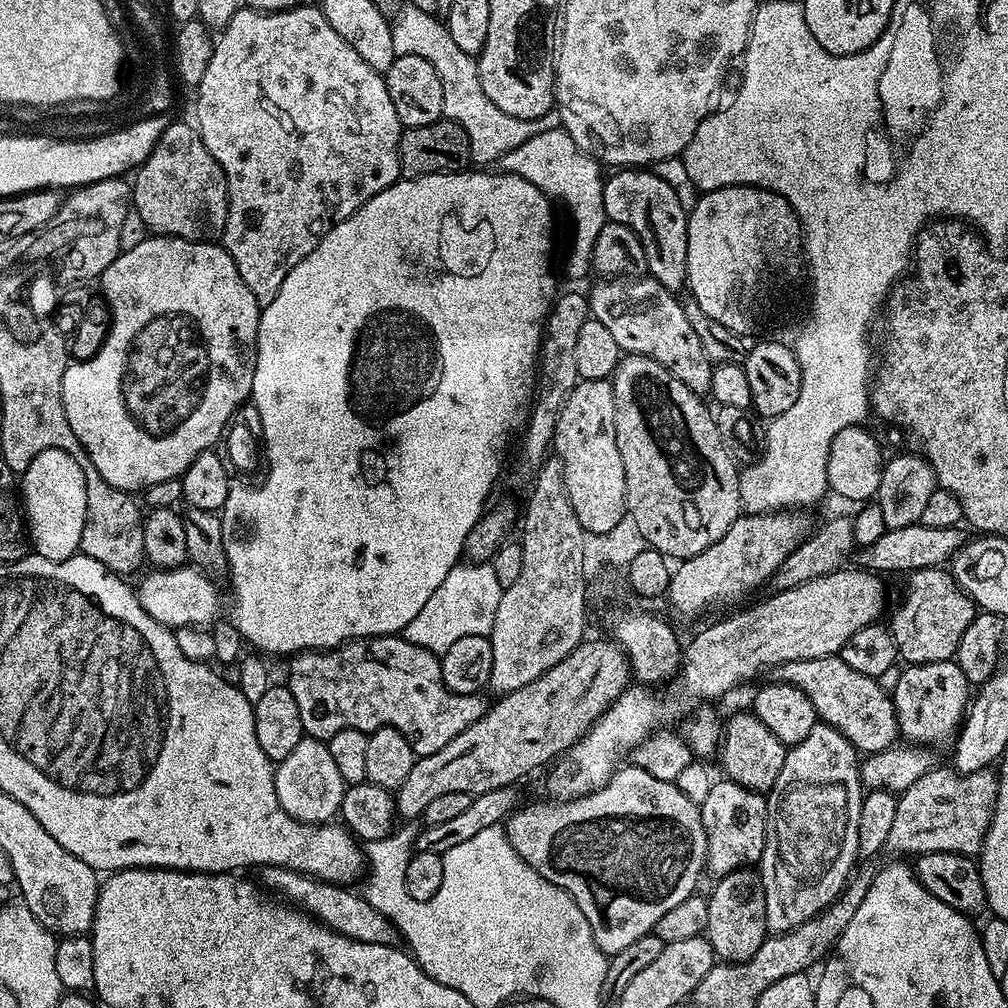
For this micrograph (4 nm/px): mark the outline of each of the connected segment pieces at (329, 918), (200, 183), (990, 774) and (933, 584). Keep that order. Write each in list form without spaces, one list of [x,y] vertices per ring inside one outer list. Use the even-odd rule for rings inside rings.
[[[268,866],[263,869],[262,875],[264,875],[265,885],[263,884],[263,887],[265,889],[271,890],[277,897],[299,906],[330,930],[334,930],[354,942],[391,944],[393,946],[401,943],[400,931],[394,928],[385,916],[378,914],[378,910],[374,910],[374,906],[370,906],[370,902],[366,902],[363,895],[356,893],[355,896],[351,892],[353,890],[351,887],[317,880],[315,876],[306,876],[302,872],[295,872],[289,868]]]
[[[169,123],[165,127],[152,153],[135,169],[130,204],[146,222],[149,233],[212,242],[224,235],[228,183],[222,166],[214,162],[214,154],[206,150],[199,131],[188,124]]]
[[[933,766],[914,786],[899,793],[894,810],[894,822],[890,826],[890,838],[886,848],[892,852],[953,852],[963,856],[979,857],[980,847],[984,845],[984,835],[992,821],[992,811],[996,805],[996,795],[1000,782],[992,768],[983,768],[977,772],[959,774],[951,767]]]
[[[943,567],[914,570],[907,573],[906,580],[904,601],[897,606],[890,621],[897,657],[905,665],[953,659],[962,634],[966,634],[966,626],[974,622],[978,611],[976,604],[956,585],[951,571]]]

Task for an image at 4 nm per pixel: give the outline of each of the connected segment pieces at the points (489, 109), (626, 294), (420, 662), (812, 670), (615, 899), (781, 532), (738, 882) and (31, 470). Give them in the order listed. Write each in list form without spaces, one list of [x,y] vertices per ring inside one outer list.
[[[410,2],[405,3],[398,13],[398,19],[392,24],[394,38],[394,54],[417,55],[426,58],[438,72],[442,84],[443,115],[453,120],[470,138],[472,164],[476,166],[492,166],[510,154],[522,142],[534,138],[534,134],[542,134],[542,130],[554,130],[561,127],[559,111],[553,110],[533,120],[514,118],[514,114],[506,114],[506,110],[498,110],[490,98],[486,98],[486,90],[482,90],[482,82],[476,65],[477,57],[466,54],[450,38],[450,30],[443,19],[437,18],[426,10],[418,10]]]
[[[647,274],[604,278],[599,282],[601,284],[594,285],[590,291],[590,316],[610,330],[621,353],[648,356],[670,370],[678,382],[690,386],[692,392],[711,393],[714,365],[706,358],[706,350],[702,350],[702,342],[698,342],[698,334],[694,334],[694,326],[690,326],[690,318],[686,318],[686,310],[677,293],[666,290],[662,282]]]
[[[400,634],[370,636],[367,640],[341,644],[339,648],[297,652],[287,664],[286,687],[290,694],[294,694],[294,702],[298,702],[298,714],[302,714],[305,737],[314,740],[326,742],[338,734],[338,730],[347,728],[371,734],[380,728],[390,727],[407,738],[412,753],[419,758],[434,754],[434,750],[442,750],[450,738],[458,738],[466,726],[474,726],[474,722],[481,720],[490,707],[489,701],[483,700],[483,695],[471,696],[450,691],[446,682],[442,682],[440,656],[422,646],[414,646],[414,642],[404,639]]]
[[[839,654],[782,662],[776,665],[774,675],[779,683],[798,686],[802,694],[810,698],[817,717],[823,723],[837,728],[856,747],[857,753],[881,752],[897,743],[900,727],[885,685],[877,677],[858,674],[858,670],[846,666]]]
[[[635,766],[624,767],[617,767],[606,786],[585,796],[520,806],[506,820],[508,841],[518,858],[578,902],[578,910],[590,922],[596,945],[605,949],[609,957],[649,935],[662,914],[678,906],[678,902],[686,902],[697,891],[696,883],[700,875],[705,875],[708,858],[699,803],[692,801],[679,783],[654,778],[654,774],[646,774],[646,770]]]
[[[784,510],[742,514],[714,546],[706,546],[702,554],[681,560],[672,568],[666,601],[678,615],[688,616],[691,612],[704,612],[715,604],[736,600],[767,585],[778,566],[782,566],[788,555],[809,535],[810,527],[804,514],[789,514]]]
[[[751,867],[735,868],[730,874],[719,877],[715,883],[712,896],[707,897],[706,935],[721,961],[741,964],[754,958],[754,954],[758,954],[758,946],[762,946],[762,942],[770,935],[766,922],[766,890],[762,890],[759,871]]]
[[[42,450],[30,466],[22,469],[18,492],[26,517],[26,536],[35,555],[47,560],[65,560],[77,555],[85,518],[82,511],[82,466],[78,466],[66,450]]]

